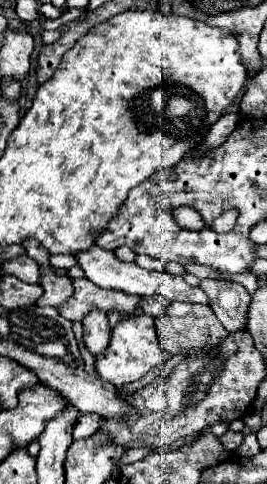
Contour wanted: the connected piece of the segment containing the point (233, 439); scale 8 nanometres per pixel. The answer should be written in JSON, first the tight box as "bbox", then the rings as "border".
{"bbox":[221,430,245,452],"border":[[[227,430],[227,432],[221,436],[221,442],[223,442],[225,450],[235,452],[235,450],[241,446],[243,438],[245,438],[245,436],[243,436],[243,432],[231,432],[231,430]]]}

